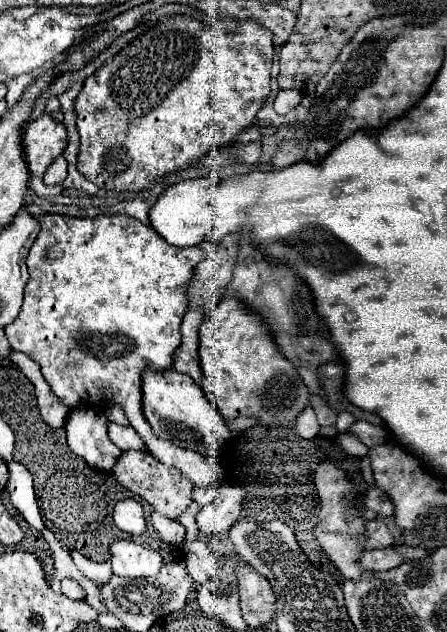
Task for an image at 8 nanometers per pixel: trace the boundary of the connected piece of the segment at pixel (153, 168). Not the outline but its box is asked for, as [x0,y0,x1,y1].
[76,17,274,191]

